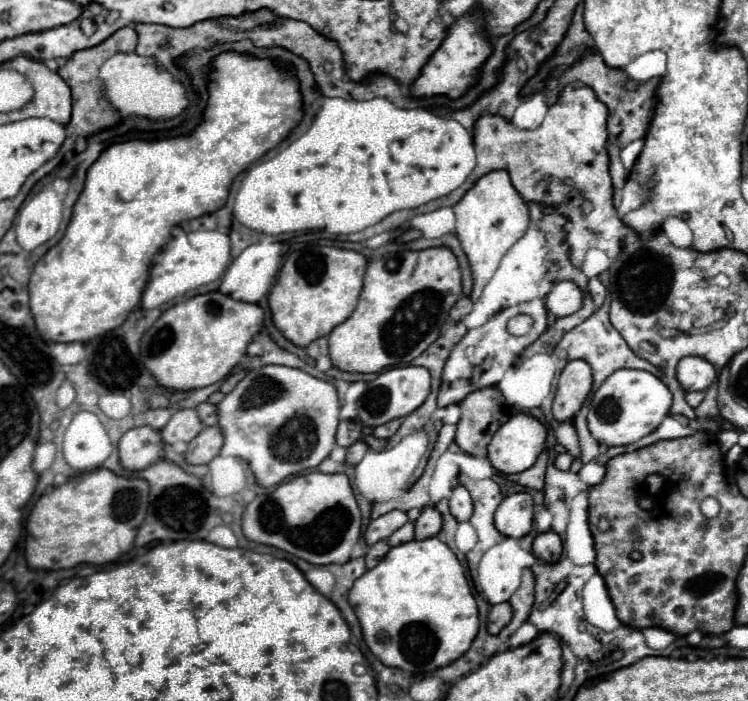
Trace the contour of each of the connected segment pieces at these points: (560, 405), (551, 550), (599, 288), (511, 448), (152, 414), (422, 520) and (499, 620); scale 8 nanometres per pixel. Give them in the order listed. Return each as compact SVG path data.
M582 359L570 361L558 379L558 389L556 389L556 397L552 405L554 417L558 421L572 419L580 411L590 389L592 389L590 365Z
M544 531L544 533L538 533L536 539L534 539L534 545L532 545L532 551L536 557L540 557L542 561L554 561L556 557L556 549L558 549L558 557L562 555L562 539L558 533L554 531Z
M592 277L592 279L588 281L588 291L590 291L594 303L600 307L602 301L604 301L604 297L606 297L606 287L604 287L604 283L602 283L598 277Z
M518 411L492 437L492 443L488 445L488 459L494 465L494 469L500 471L500 473L506 473L506 475L522 473L522 471L530 469L536 463L538 455L544 451L546 437L548 437L548 429L546 429L546 425L538 417L534 417L530 413L520 413Z
M170 407L148 409L146 411L146 425L150 425L150 427L154 427L154 429L160 431L168 423L168 419L172 417L172 413L174 413L174 409L170 409Z
M424 507L422 515L416 519L416 539L428 539L438 535L442 529L442 515L436 507Z
M498 603L490 607L488 613L488 633L490 635L498 635L512 619L512 607L510 603Z

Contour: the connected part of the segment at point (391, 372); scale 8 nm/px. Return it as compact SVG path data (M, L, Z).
M408 365L408 367L396 367L396 369L388 369L384 373L380 373L368 387L366 395L360 401L360 413L358 413L358 421L362 425L370 425L370 427L378 427L388 423L390 419L396 417L406 417L410 415L414 409L418 409L424 399L430 393L430 371L426 367L416 367L416 365Z

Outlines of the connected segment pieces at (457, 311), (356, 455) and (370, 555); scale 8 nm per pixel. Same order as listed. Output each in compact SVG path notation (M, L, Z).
M462 295L458 301L456 301L456 305L452 307L452 311L450 311L450 319L452 321L460 321L464 315L468 315L472 311L472 301L470 301L470 297L466 297L466 295Z
M356 441L352 447L348 447L348 455L346 455L346 463L356 465L360 463L360 459L364 457L364 453L368 451L368 445L364 441Z
M378 541L376 545L372 545L370 549L368 549L368 553L366 553L366 565L372 569L386 553L388 553L388 543L386 541Z

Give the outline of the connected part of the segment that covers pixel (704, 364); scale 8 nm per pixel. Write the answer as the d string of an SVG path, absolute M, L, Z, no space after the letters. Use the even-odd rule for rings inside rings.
M684 357L678 363L676 375L686 391L704 391L716 379L716 367L704 357Z

